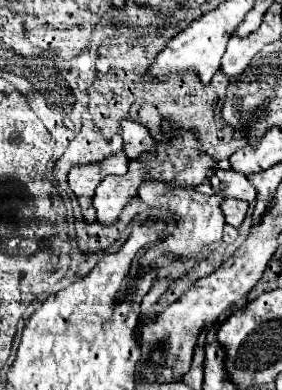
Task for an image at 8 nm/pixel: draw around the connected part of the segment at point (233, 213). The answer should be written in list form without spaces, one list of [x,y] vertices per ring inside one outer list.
[[[227,199],[223,203],[223,213],[225,213],[225,221],[233,227],[239,227],[241,221],[245,219],[247,215],[247,203],[245,201],[239,201],[239,199]]]

